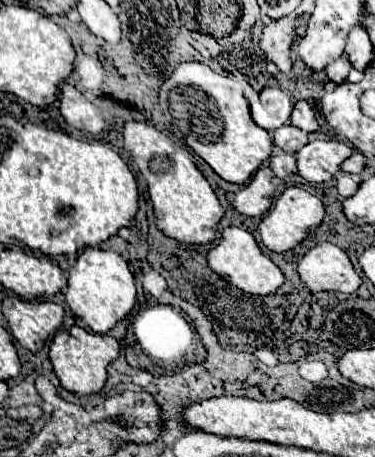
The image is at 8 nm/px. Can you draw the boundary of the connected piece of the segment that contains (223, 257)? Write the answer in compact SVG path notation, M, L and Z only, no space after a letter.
M225 228L221 232L219 244L209 250L207 262L213 272L217 272L221 278L225 278L227 282L231 282L233 286L237 286L247 294L257 294L257 296L273 294L283 284L283 272L269 260L269 256L265 256L259 250L255 238L243 228Z

